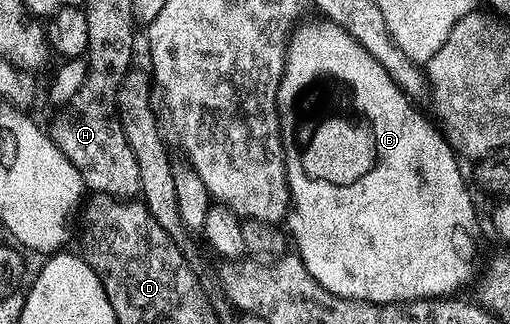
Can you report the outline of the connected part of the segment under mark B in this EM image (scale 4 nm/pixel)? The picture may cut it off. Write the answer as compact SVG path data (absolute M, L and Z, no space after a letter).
M318 20L311 26L301 25L290 37L286 68L278 90L278 117L282 119L282 136L286 143L286 175L290 184L292 213L289 215L289 233L306 270L324 289L341 298L361 302L415 302L421 298L445 298L457 295L474 278L474 265L478 262L478 214L474 211L474 198L466 187L466 178L458 167L459 155L448 141L447 135L437 130L407 94L384 72L380 60L364 48L344 28L329 20Z

